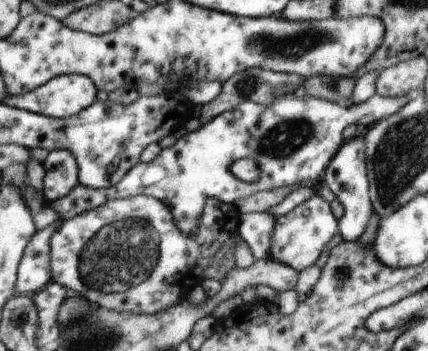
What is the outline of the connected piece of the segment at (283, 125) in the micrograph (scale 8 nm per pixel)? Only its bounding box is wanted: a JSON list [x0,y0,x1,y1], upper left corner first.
[21,93,409,235]

